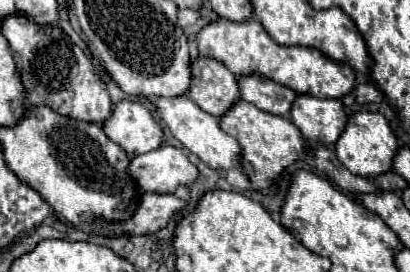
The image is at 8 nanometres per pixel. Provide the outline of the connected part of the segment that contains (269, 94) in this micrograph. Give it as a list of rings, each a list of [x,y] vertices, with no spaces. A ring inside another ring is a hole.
[[[249,74],[241,76],[237,80],[241,98],[255,104],[259,110],[287,116],[291,110],[291,104],[295,100],[295,92],[287,86],[281,86],[261,74]]]

